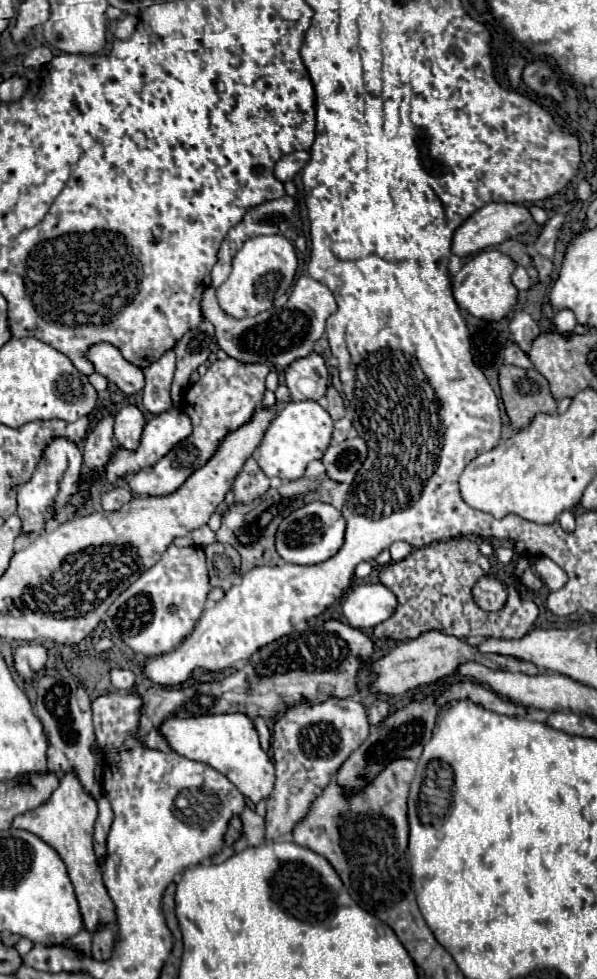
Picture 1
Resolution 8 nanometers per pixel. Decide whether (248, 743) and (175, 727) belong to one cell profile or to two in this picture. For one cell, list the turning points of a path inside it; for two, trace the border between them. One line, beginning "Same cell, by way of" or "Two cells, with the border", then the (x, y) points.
Same cell, by way of (215, 742)

